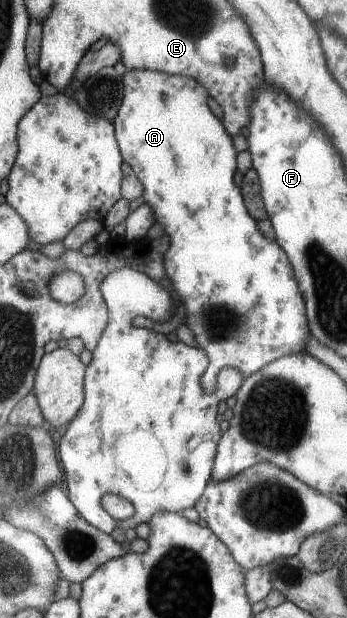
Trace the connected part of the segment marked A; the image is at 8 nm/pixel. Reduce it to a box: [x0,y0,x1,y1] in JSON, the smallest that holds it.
[114,69,312,389]

